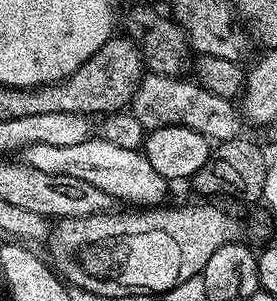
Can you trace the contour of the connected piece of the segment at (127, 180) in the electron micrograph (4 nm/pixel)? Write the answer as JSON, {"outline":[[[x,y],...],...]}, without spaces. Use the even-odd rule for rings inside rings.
{"outline":[[[90,139],[71,147],[35,143],[24,148],[23,159],[39,171],[48,171],[51,175],[72,175],[74,179],[95,183],[95,187],[107,191],[114,199],[135,201],[139,207],[157,207],[164,202],[161,200],[165,197],[167,180],[151,167],[141,149],[115,147],[115,143],[100,139]]]}

